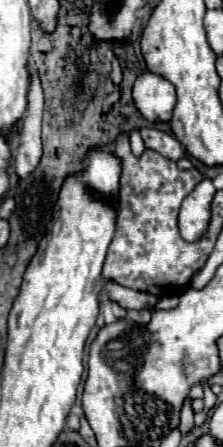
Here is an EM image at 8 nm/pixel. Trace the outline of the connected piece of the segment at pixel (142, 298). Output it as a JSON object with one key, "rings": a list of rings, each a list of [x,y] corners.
{"rings":[[[106,282],[104,284],[104,292],[108,294],[108,298],[116,304],[120,304],[126,310],[142,310],[142,308],[150,308],[158,298],[148,294],[148,292],[138,292],[138,290],[130,290],[124,288],[116,282]]]}

